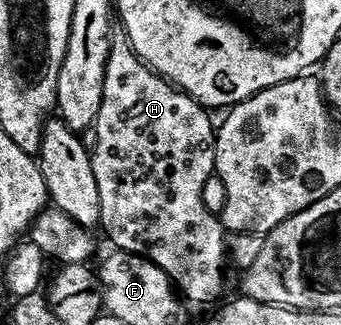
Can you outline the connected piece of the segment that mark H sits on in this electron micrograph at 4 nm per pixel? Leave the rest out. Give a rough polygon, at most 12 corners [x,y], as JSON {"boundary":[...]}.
{"boundary":[[110,36],[92,172],[111,247],[226,290],[211,111]]}

